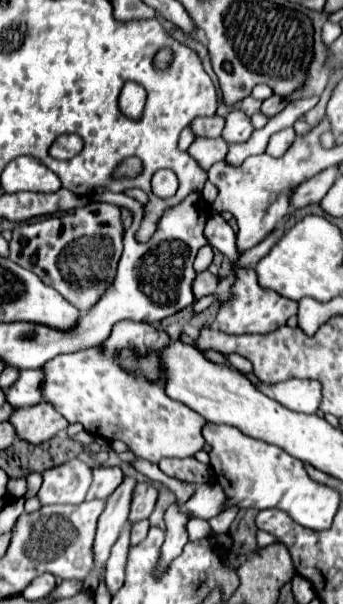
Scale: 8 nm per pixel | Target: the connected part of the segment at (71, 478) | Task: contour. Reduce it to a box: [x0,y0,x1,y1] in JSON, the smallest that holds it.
[37,458,91,504]

